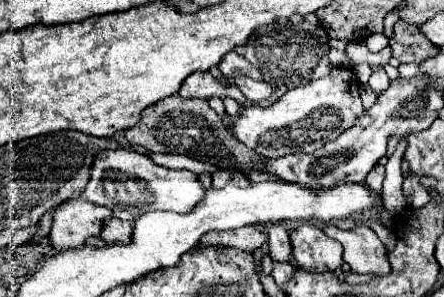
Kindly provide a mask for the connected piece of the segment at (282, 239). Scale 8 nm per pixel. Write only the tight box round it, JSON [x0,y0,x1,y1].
[269,223,291,261]

